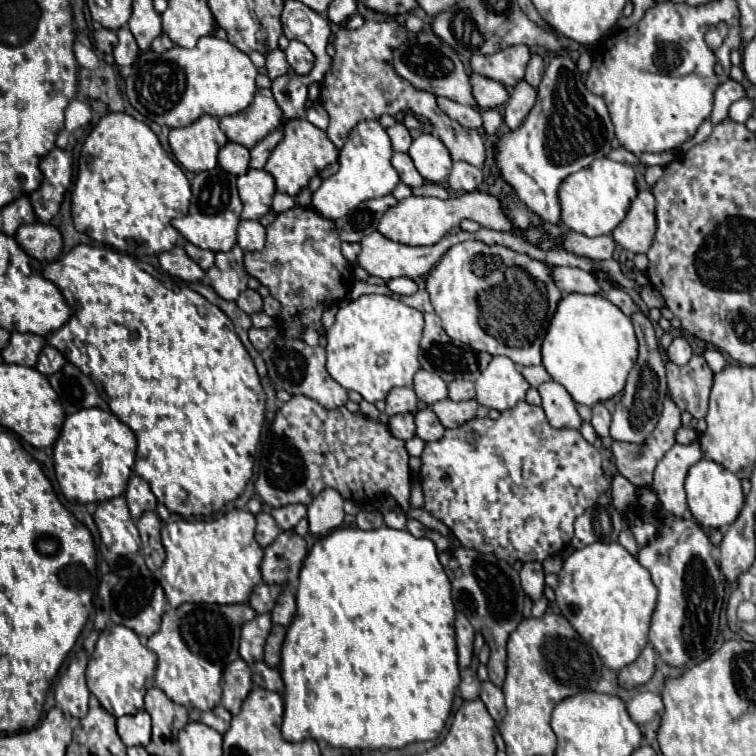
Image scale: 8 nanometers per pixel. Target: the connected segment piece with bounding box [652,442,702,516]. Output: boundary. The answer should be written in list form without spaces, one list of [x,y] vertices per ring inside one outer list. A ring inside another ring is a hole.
[[[692,442],[688,446],[674,444],[664,458],[658,462],[654,470],[654,484],[652,490],[656,492],[660,506],[674,514],[682,516],[686,510],[686,492],[684,492],[684,478],[692,464],[696,464],[702,458],[702,450],[698,442]]]

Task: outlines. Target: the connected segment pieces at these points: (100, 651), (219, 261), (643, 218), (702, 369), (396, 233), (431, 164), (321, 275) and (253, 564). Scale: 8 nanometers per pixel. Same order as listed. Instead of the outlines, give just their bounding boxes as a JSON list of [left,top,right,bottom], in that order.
[[86,626,156,718],[206,246,242,302],[612,190,656,254],[666,354,714,418],[378,190,550,246],[408,132,452,184],[244,206,352,352],[160,510,264,608]]

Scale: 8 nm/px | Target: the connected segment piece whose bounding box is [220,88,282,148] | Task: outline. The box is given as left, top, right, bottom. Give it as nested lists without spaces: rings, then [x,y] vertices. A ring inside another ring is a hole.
[[[258,88],[254,102],[232,116],[220,118],[220,128],[228,140],[252,148],[264,136],[282,126],[282,110],[276,104],[270,88]]]

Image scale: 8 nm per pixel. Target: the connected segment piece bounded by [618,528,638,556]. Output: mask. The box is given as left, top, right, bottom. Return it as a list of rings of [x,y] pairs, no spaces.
[[[624,528],[624,530],[620,532],[618,542],[620,542],[632,556],[636,556],[636,552],[638,552],[638,544],[636,544],[636,540],[634,540],[634,536],[632,536],[632,532],[630,532],[628,528]]]

